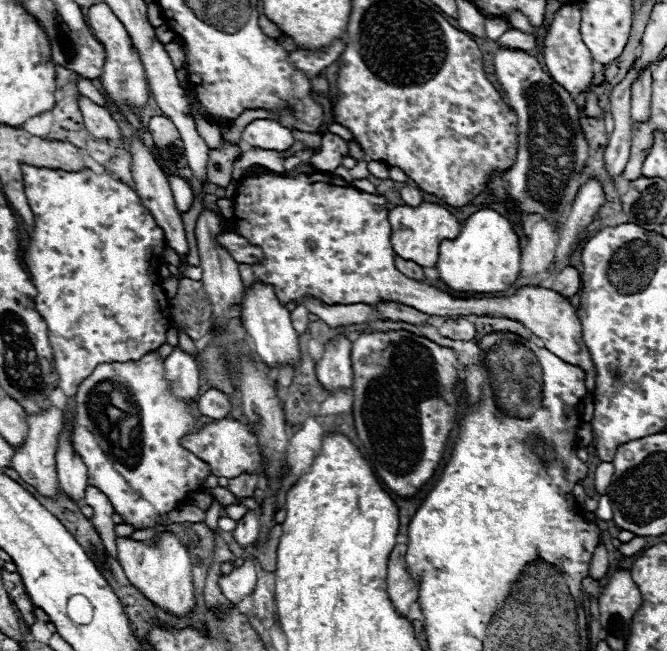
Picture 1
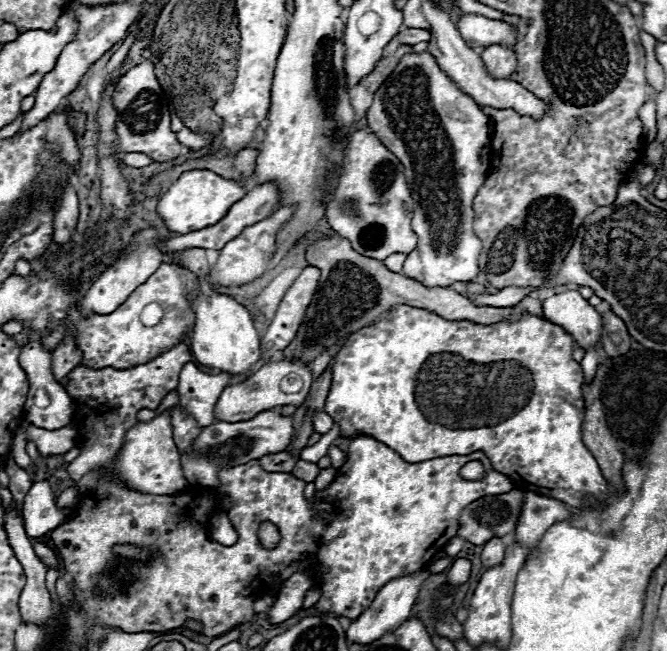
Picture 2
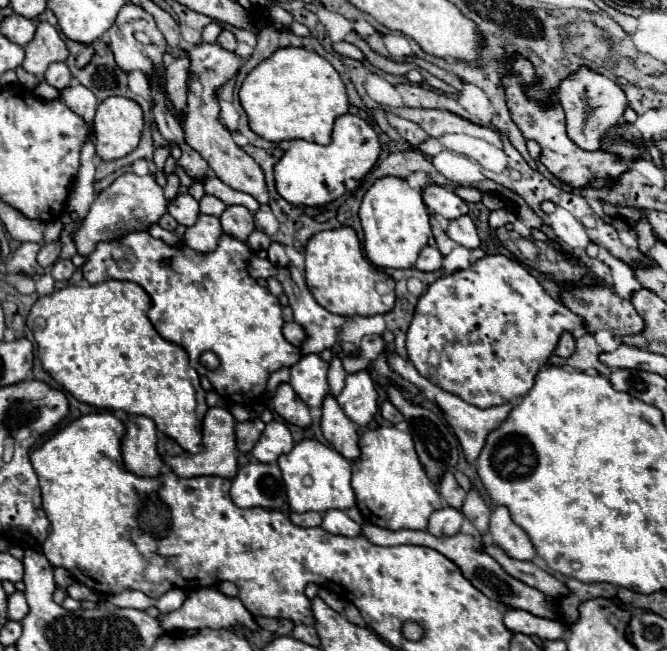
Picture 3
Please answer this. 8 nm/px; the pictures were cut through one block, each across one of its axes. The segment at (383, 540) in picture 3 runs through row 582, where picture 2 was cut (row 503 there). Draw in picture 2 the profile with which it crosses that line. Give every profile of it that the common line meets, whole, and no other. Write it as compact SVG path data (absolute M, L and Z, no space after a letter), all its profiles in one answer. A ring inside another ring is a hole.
M520 490L484 496L462 512L456 536L476 546L484 546L494 536L502 538L506 534L514 534L522 506L524 494Z

